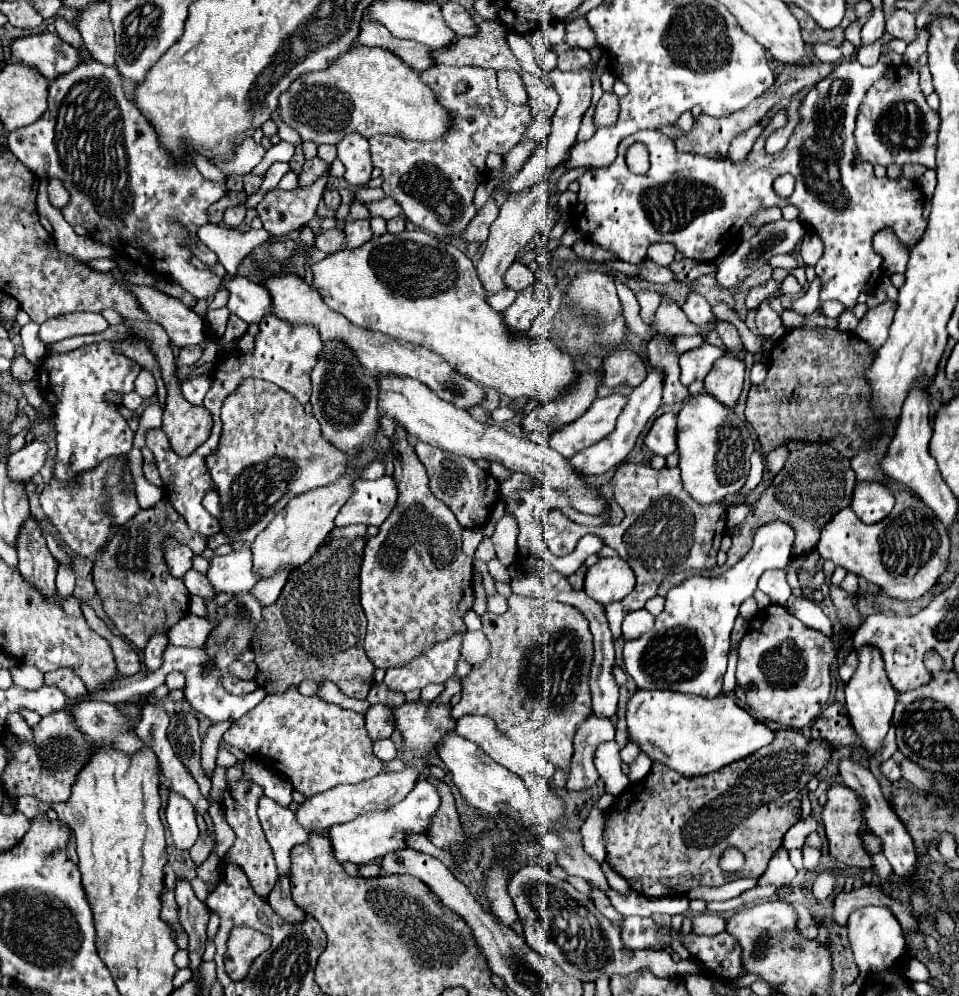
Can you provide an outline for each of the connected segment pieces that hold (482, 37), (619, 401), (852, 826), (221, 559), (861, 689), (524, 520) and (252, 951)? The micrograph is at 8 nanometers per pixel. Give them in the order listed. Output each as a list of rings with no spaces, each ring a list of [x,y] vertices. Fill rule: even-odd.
[[[483,20],[477,24],[477,34],[459,36],[451,46],[443,50],[431,50],[431,58],[437,64],[447,66],[483,66],[493,70],[511,68],[521,70],[517,58],[507,46],[505,30],[497,20]]]
[[[621,394],[597,398],[581,418],[561,426],[561,430],[555,430],[549,438],[549,446],[567,460],[573,458],[573,454],[597,444],[615,428],[615,420],[623,406],[625,396]]]
[[[831,784],[827,788],[827,804],[823,806],[823,826],[825,834],[829,840],[829,852],[835,860],[847,864],[847,866],[857,866],[857,868],[871,868],[871,856],[865,852],[861,838],[859,838],[859,828],[863,822],[863,802],[859,796],[843,786],[843,784]]]
[[[238,548],[225,556],[213,556],[211,566],[207,570],[207,578],[213,584],[215,594],[237,594],[251,590],[257,582],[257,578],[253,578],[251,550]]]
[[[865,646],[865,650],[859,650],[859,668],[845,688],[845,700],[847,700],[847,714],[851,720],[851,726],[861,738],[863,750],[869,756],[875,756],[881,750],[883,740],[889,732],[893,708],[897,702],[897,692],[885,674],[881,654],[877,654],[875,650],[869,650],[869,646]]]
[[[535,486],[535,488],[531,488],[531,490],[517,492],[517,494],[507,502],[507,512],[511,512],[511,514],[515,516],[515,520],[517,520],[517,524],[519,524],[519,538],[517,538],[517,546],[519,546],[519,566],[521,566],[521,570],[523,570],[523,566],[525,566],[525,572],[531,572],[531,570],[545,570],[545,572],[557,570],[557,572],[569,576],[569,574],[573,574],[579,566],[583,566],[583,562],[585,562],[591,554],[597,554],[597,552],[605,546],[599,536],[587,534],[585,538],[579,540],[579,544],[577,544],[577,548],[573,550],[573,554],[563,556],[563,558],[551,554],[543,539],[541,520],[543,520],[543,514],[549,514],[549,510],[553,510],[553,508],[563,510],[563,512],[565,512],[573,522],[577,522],[577,524],[607,524],[609,518],[611,518],[611,510],[607,510],[607,512],[601,514],[601,516],[581,514],[581,512],[577,512],[577,510],[573,508],[571,500],[569,500],[565,494],[561,494],[561,492],[557,492],[557,490],[545,490],[545,486]]]
[[[235,928],[235,940],[231,934],[229,946],[227,946],[225,970],[235,980],[241,980],[247,974],[253,958],[257,958],[267,948],[269,948],[269,938],[263,936],[261,932],[255,932],[249,928]]]

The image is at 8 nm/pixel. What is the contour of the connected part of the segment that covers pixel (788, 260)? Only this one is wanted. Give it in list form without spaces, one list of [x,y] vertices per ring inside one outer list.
[[[777,254],[777,256],[769,258],[769,264],[773,268],[785,268],[785,270],[793,270],[797,266],[797,262],[793,260],[791,254]]]

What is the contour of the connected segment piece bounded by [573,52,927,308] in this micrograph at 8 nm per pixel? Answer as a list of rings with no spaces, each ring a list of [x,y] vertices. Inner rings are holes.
[[[883,52],[881,58],[879,58],[879,62],[877,62],[875,66],[869,66],[869,68],[861,66],[855,58],[843,60],[827,78],[823,78],[819,84],[815,84],[815,86],[809,90],[809,94],[805,96],[805,102],[803,102],[803,106],[801,106],[801,122],[799,122],[799,126],[795,128],[793,136],[789,138],[787,146],[785,146],[779,154],[765,154],[763,148],[759,146],[759,142],[755,142],[755,146],[753,146],[753,150],[749,152],[747,160],[741,162],[741,164],[733,164],[733,162],[729,162],[727,158],[723,158],[721,162],[713,162],[711,158],[701,158],[701,156],[697,156],[697,154],[681,154],[681,152],[677,152],[675,146],[673,146],[673,140],[667,138],[665,134],[661,134],[659,130],[643,130],[643,132],[637,132],[637,134],[633,134],[633,136],[627,136],[627,138],[619,144],[619,154],[617,154],[617,158],[615,158],[615,162],[613,162],[611,166],[607,166],[607,168],[597,168],[597,170],[589,170],[589,172],[585,172],[583,176],[577,178],[577,182],[579,182],[579,192],[577,192],[577,204],[575,204],[575,208],[573,208],[573,224],[575,224],[575,228],[577,228],[577,230],[581,228],[583,236],[585,236],[591,244],[601,246],[603,250],[611,252],[615,258],[619,258],[619,260],[623,260],[623,262],[629,262],[629,264],[641,264],[641,262],[647,258],[649,246],[653,246],[653,244],[657,244],[657,242],[671,242],[671,244],[675,244],[677,250],[681,250],[687,258],[693,258],[693,260],[699,260],[699,262],[713,262],[713,260],[725,250],[727,236],[735,236],[735,234],[741,230],[743,222],[747,222],[747,220],[749,220],[751,216],[755,216],[759,210],[773,208],[773,206],[785,208],[785,206],[791,206],[791,204],[793,204],[795,208],[799,208],[799,220],[805,222],[807,226],[811,226],[811,228],[815,230],[815,234],[821,238],[823,246],[825,246],[823,256],[819,258],[819,262],[817,262],[817,266],[815,266],[815,272],[817,272],[819,278],[821,278],[821,296],[819,296],[819,300],[821,300],[821,302],[837,300],[837,302],[841,302],[845,308],[853,308],[853,306],[857,304],[857,296],[859,296],[861,292],[871,292],[871,290],[877,286],[879,270],[880,276],[882,273],[881,257],[875,254],[873,248],[871,248],[871,238],[873,238],[873,234],[875,234],[877,230],[889,226],[889,228],[895,230],[895,234],[897,234],[901,240],[915,240],[915,224],[927,224],[927,222],[923,222],[923,202],[925,202],[925,196],[923,196],[921,188],[917,186],[917,182],[907,180],[907,178],[889,180],[887,176],[885,176],[885,178],[875,178],[873,166],[869,166],[869,164],[857,164],[857,166],[855,166],[855,162],[853,162],[853,158],[855,158],[853,126],[855,126],[857,108],[861,106],[863,96],[867,94],[869,86],[871,86],[873,82],[877,82],[877,80],[887,72],[889,66],[893,66],[893,60],[891,60],[889,52]],[[633,142],[643,142],[643,144],[647,146],[649,154],[651,154],[651,168],[649,168],[649,172],[645,172],[645,174],[641,174],[641,176],[631,174],[629,168],[627,168],[627,164],[625,164],[625,152],[627,152],[627,148],[629,148]],[[783,174],[793,174],[795,180],[797,180],[797,186],[795,186],[795,192],[793,192],[793,200],[791,200],[791,198],[783,200],[783,198],[779,198],[779,196],[773,192],[773,180],[775,180],[777,176],[783,176]],[[855,196],[857,196],[857,216],[853,216],[853,206],[855,206],[855,204],[853,204],[853,198],[855,198]]]

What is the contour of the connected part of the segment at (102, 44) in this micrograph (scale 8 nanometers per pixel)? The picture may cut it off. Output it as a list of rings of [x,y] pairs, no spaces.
[[[91,4],[79,22],[79,34],[91,56],[105,64],[115,66],[115,38],[109,20],[109,4]]]

